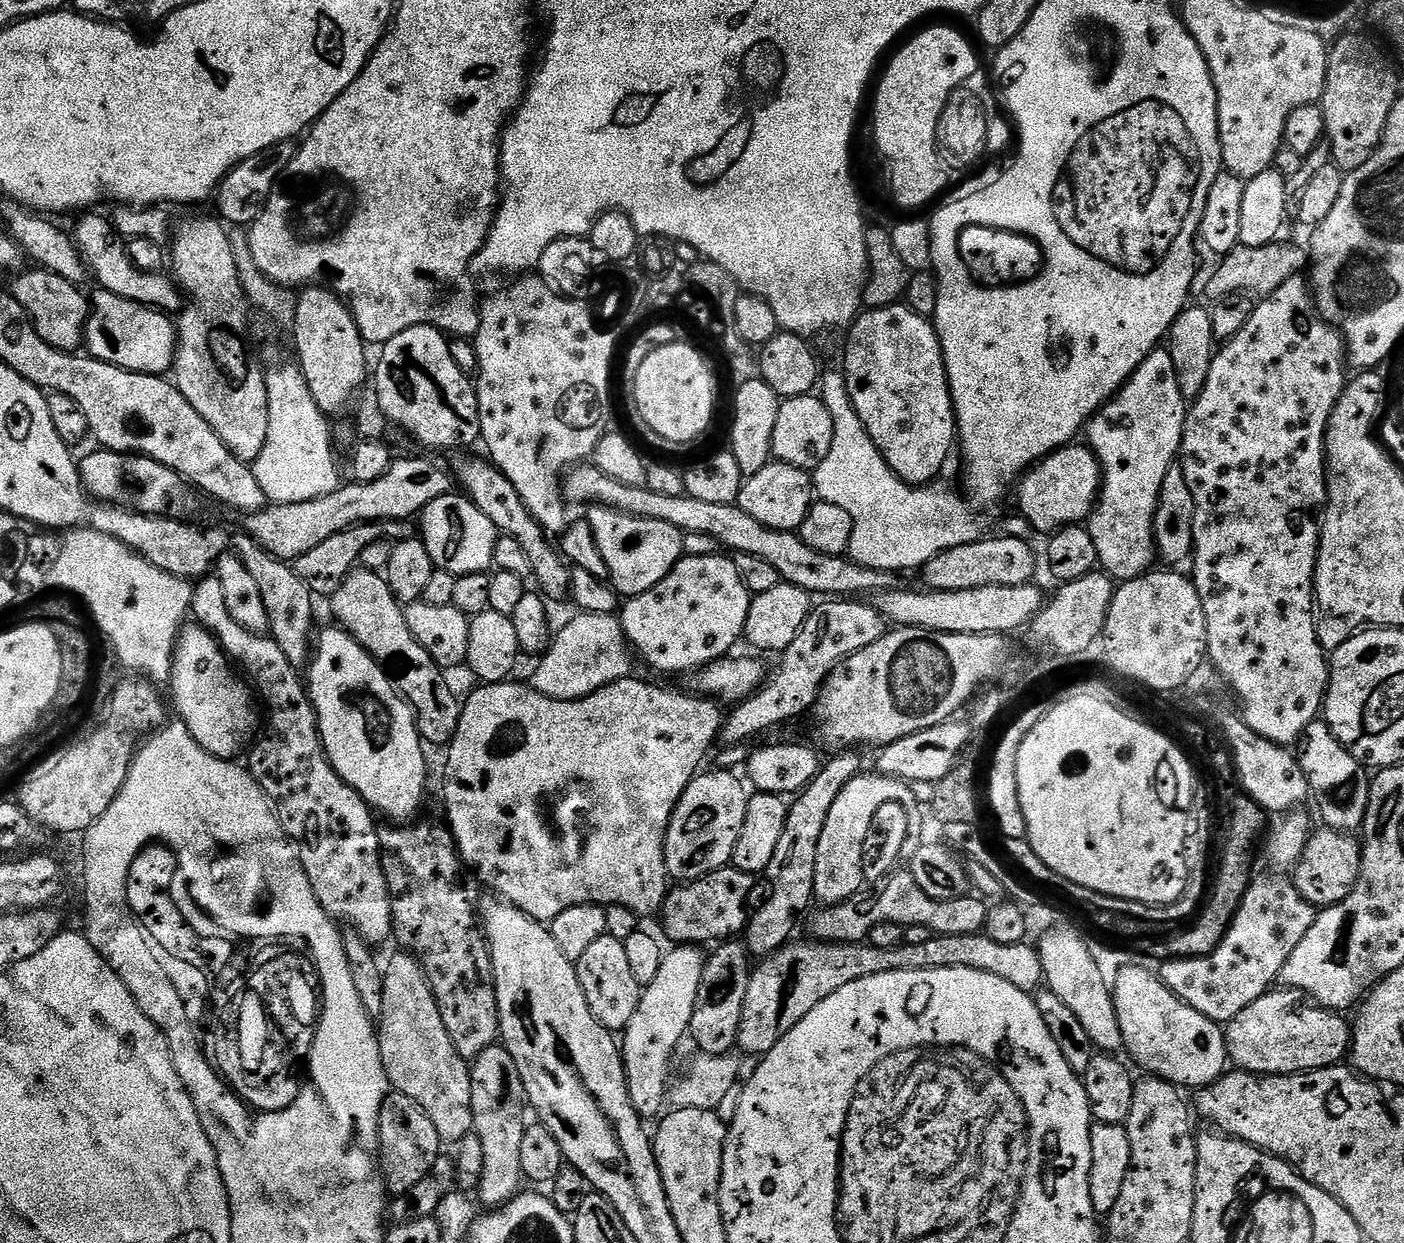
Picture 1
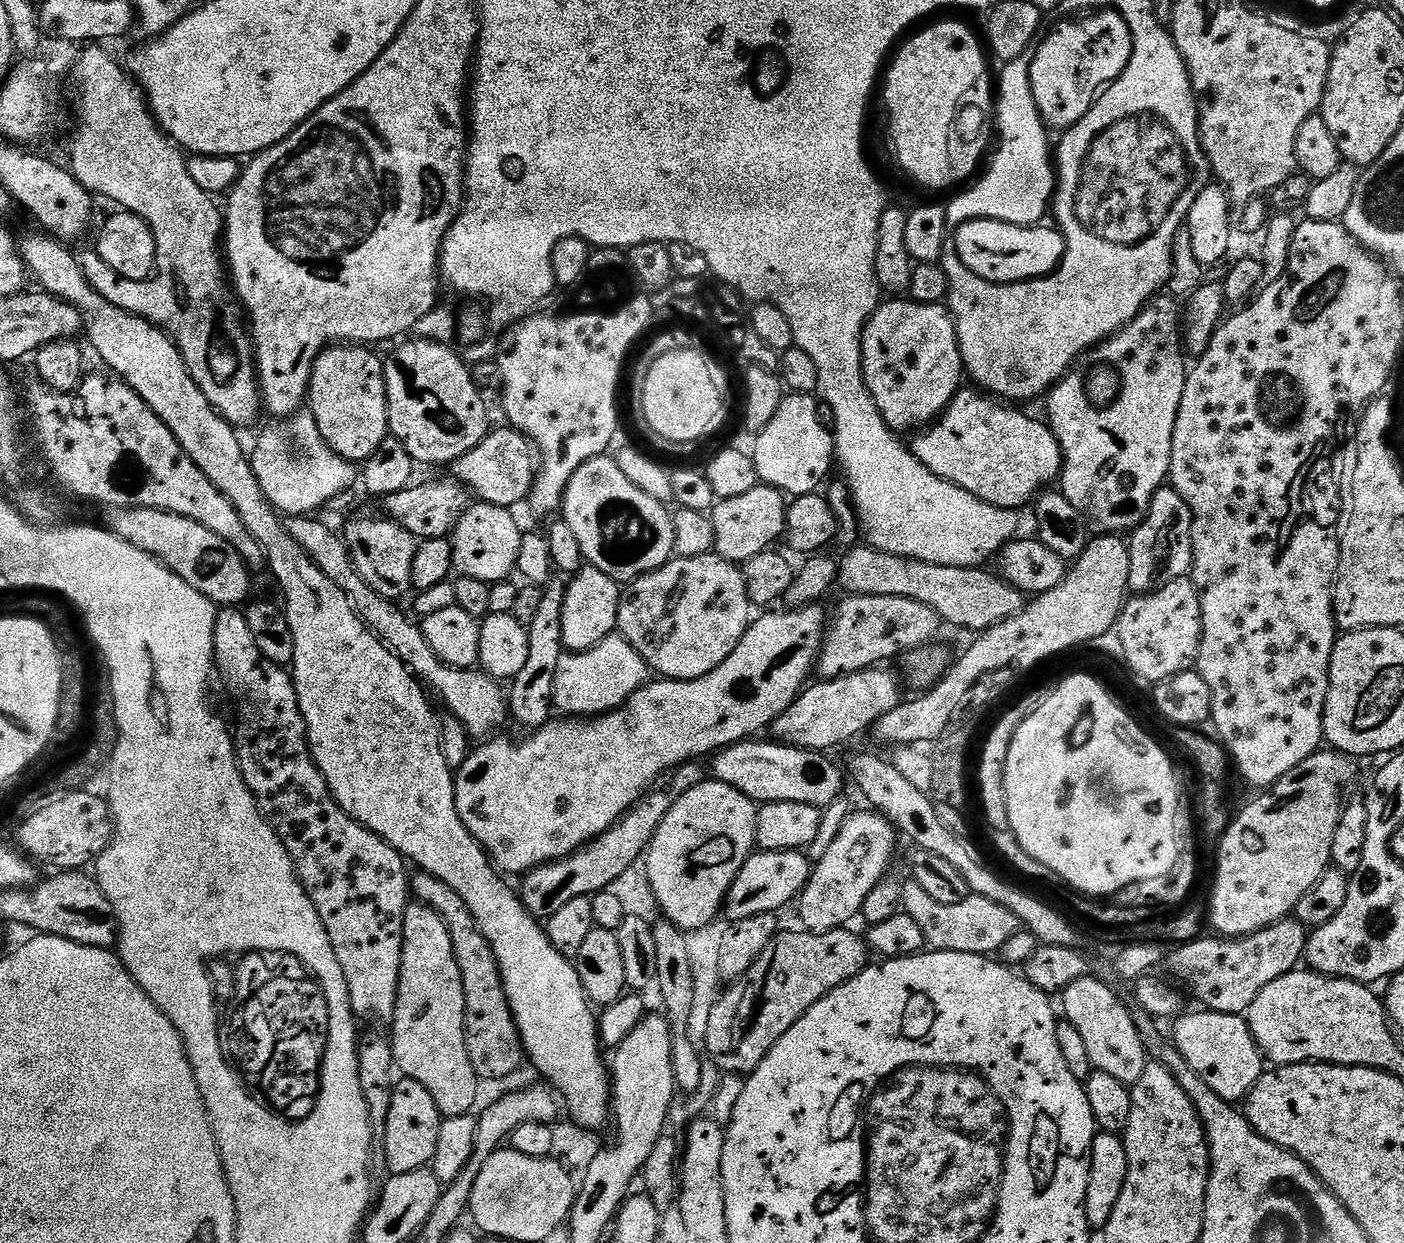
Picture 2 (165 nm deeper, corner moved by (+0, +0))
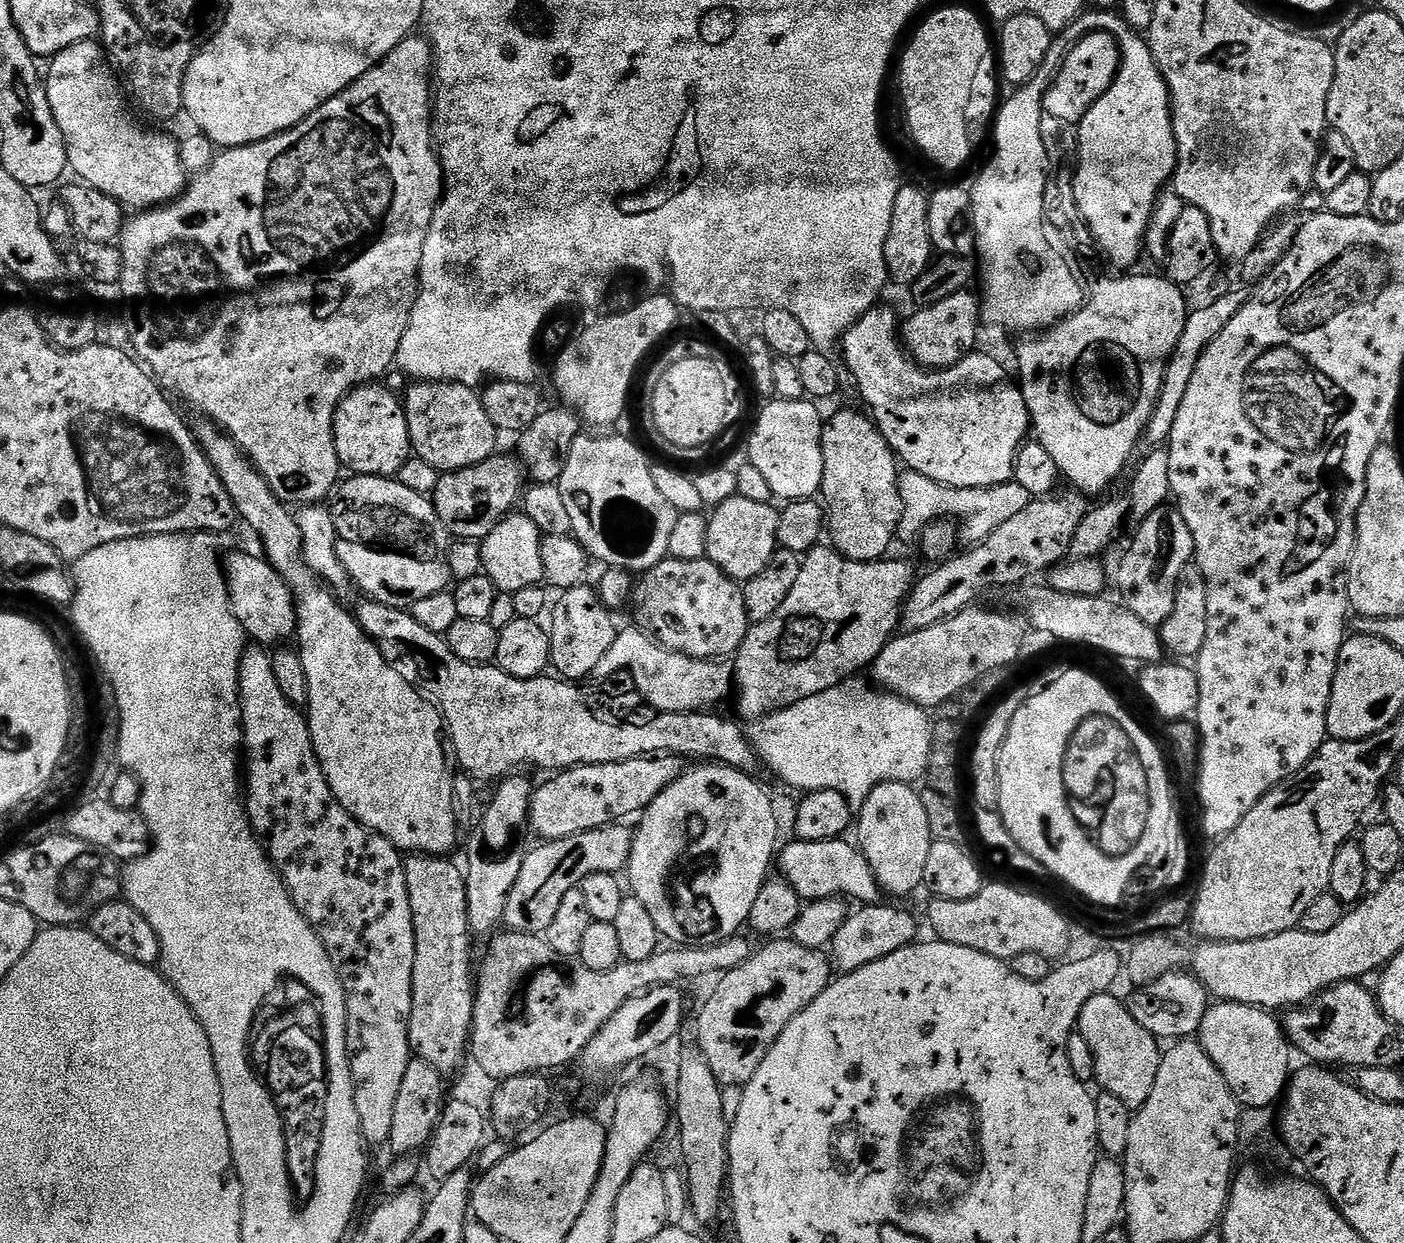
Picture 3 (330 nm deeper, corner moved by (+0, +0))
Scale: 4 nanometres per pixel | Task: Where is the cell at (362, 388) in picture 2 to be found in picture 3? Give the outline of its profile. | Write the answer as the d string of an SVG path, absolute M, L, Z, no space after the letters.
M380 382L361 384L344 397L334 414L336 453L341 465L358 476L395 477L412 452L412 439L401 397L382 385Z

